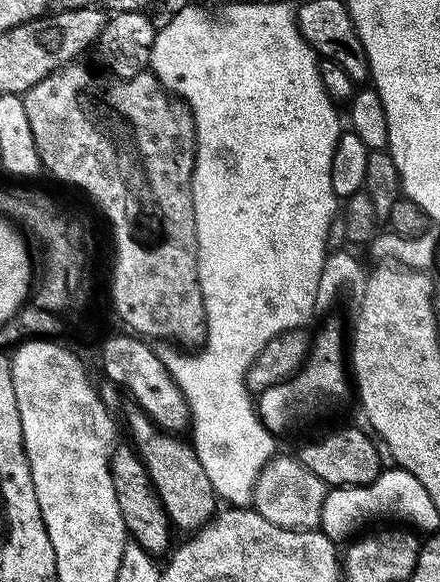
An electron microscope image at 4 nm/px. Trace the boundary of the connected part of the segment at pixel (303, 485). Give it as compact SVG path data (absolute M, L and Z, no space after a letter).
M273 455L267 466L261 470L252 488L251 507L266 522L274 522L274 526L295 528L297 530L319 529L322 518L322 502L326 502L329 485L324 483L318 474L306 470L302 462L295 455Z

